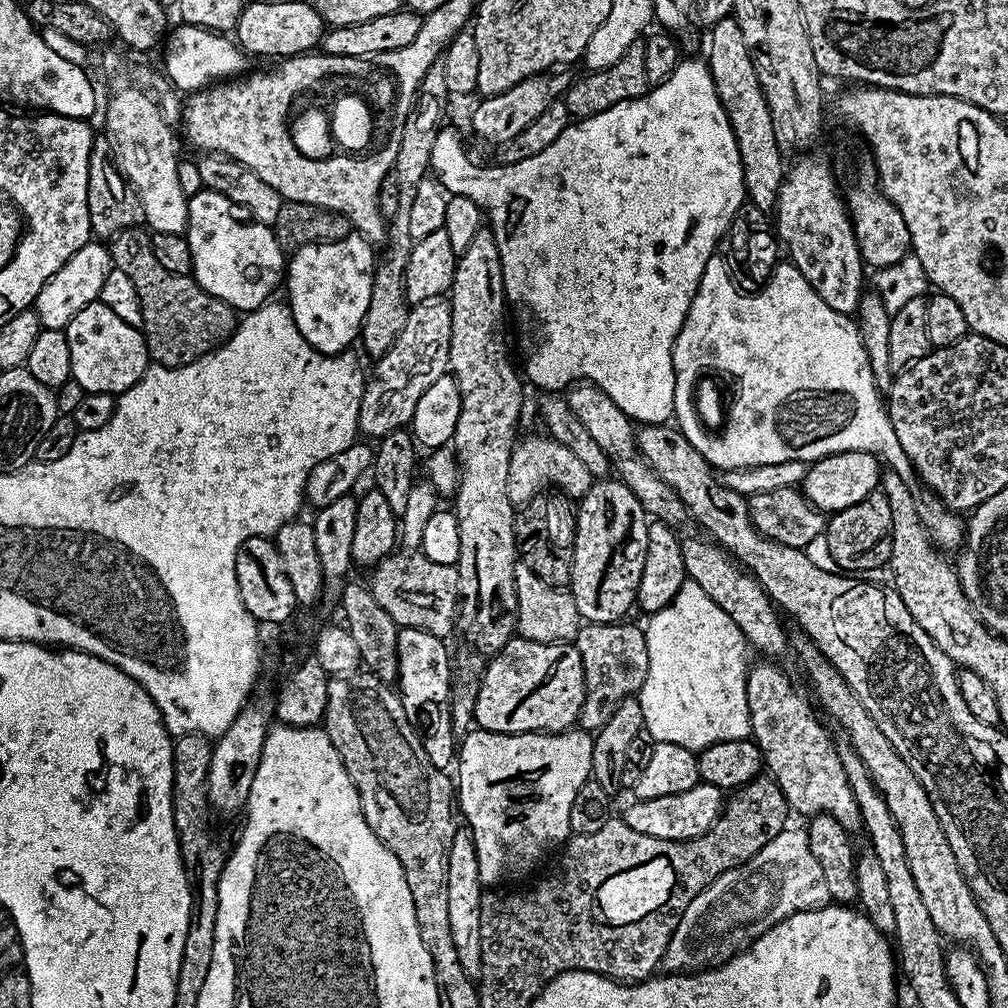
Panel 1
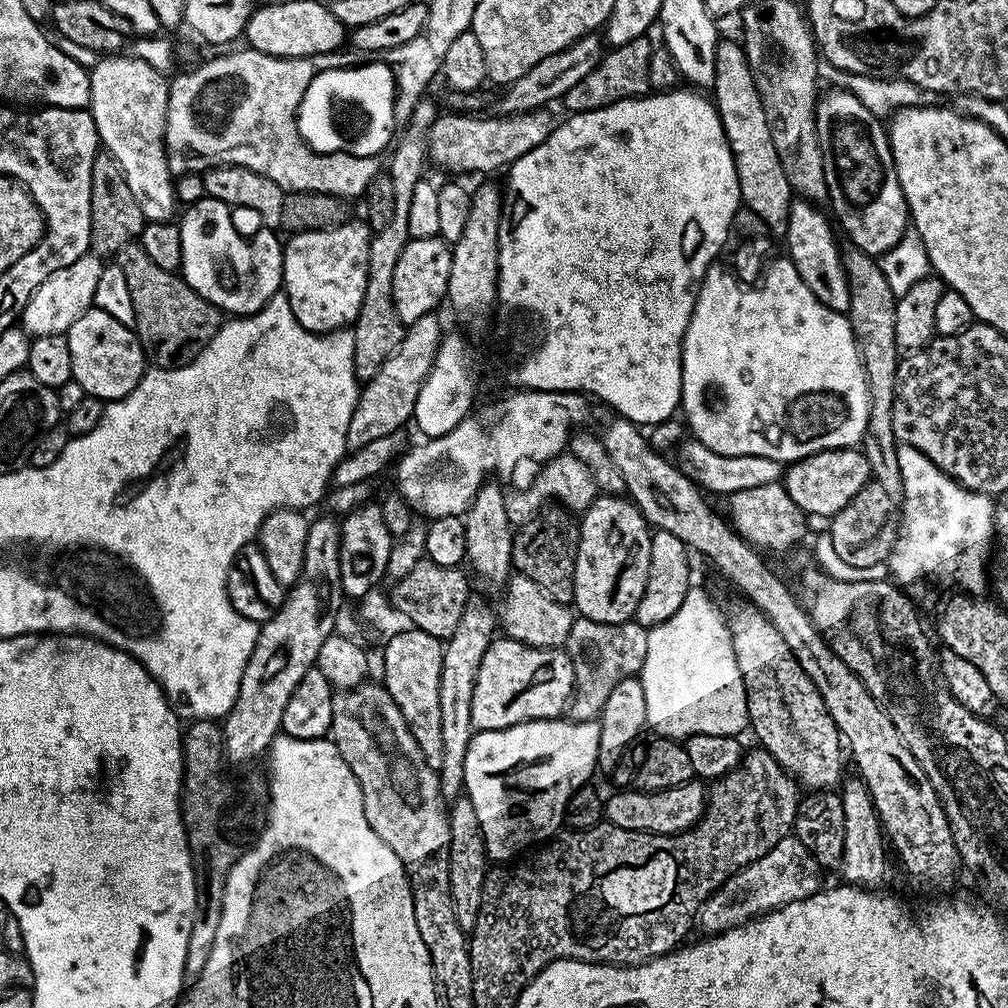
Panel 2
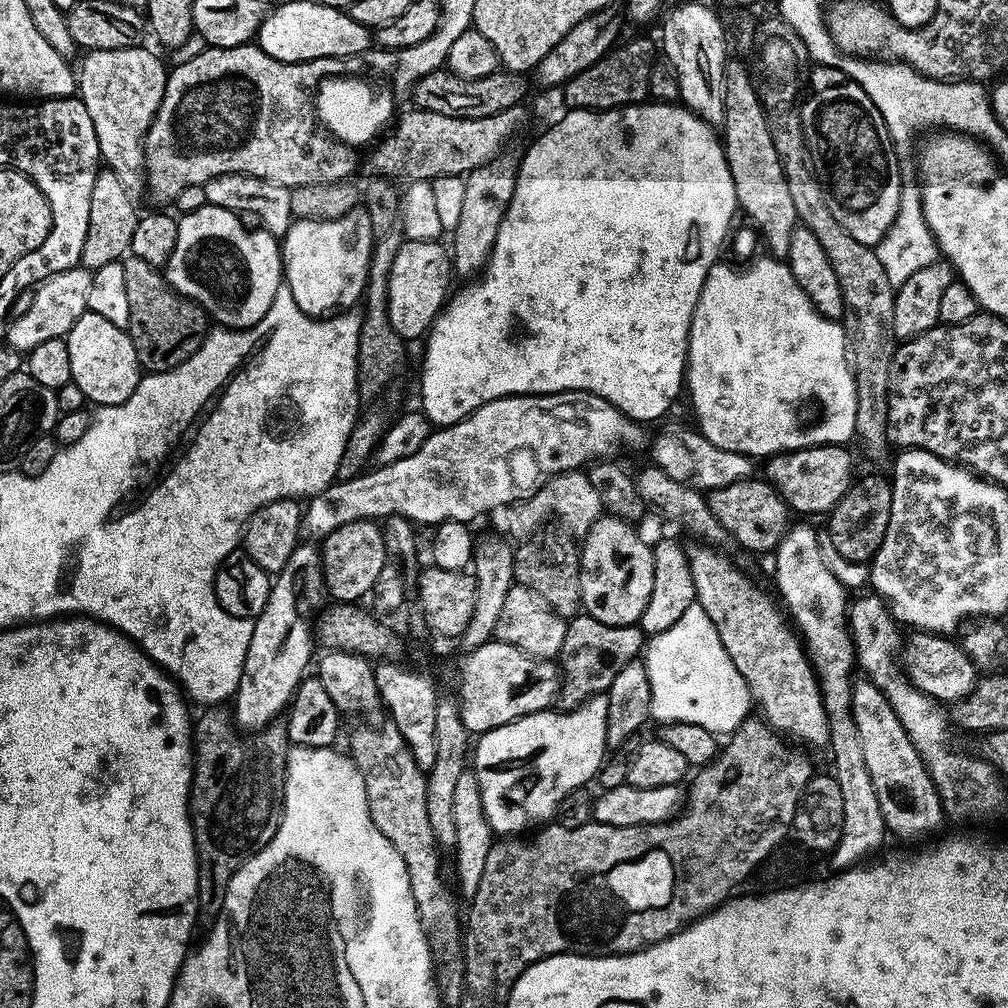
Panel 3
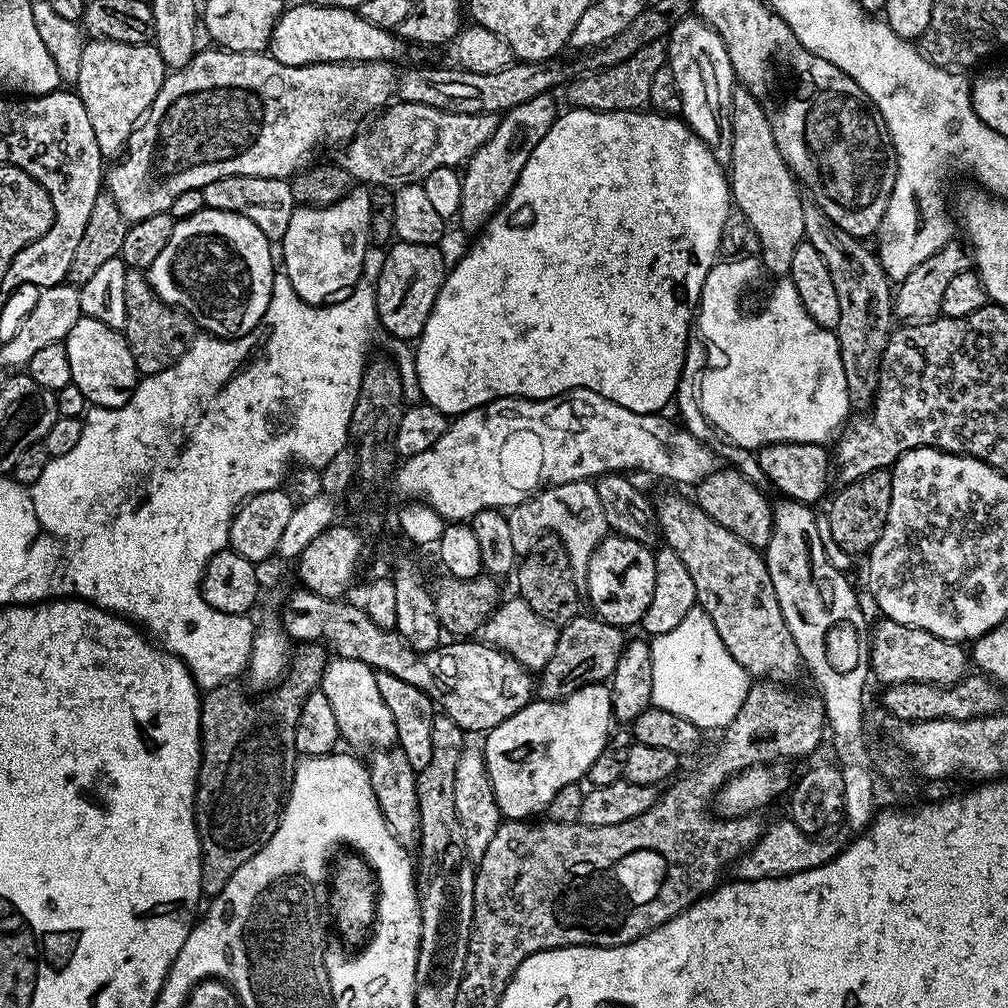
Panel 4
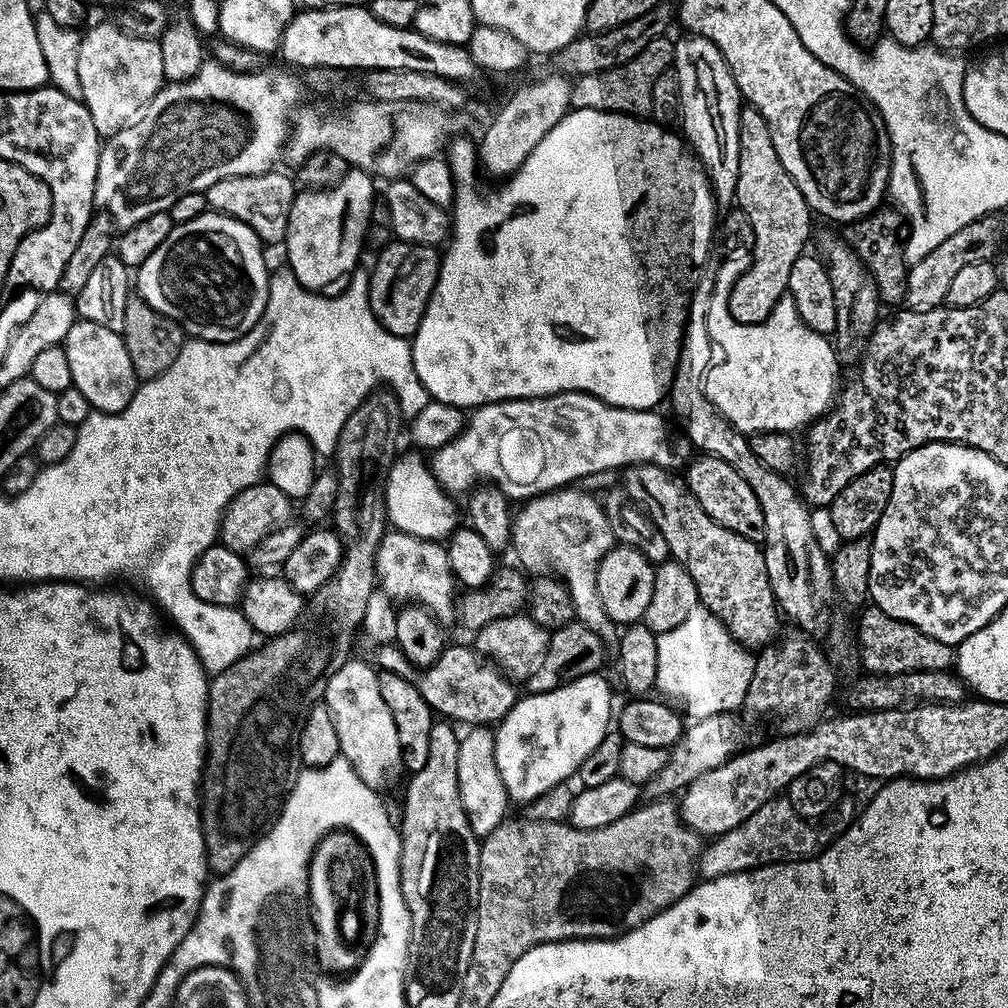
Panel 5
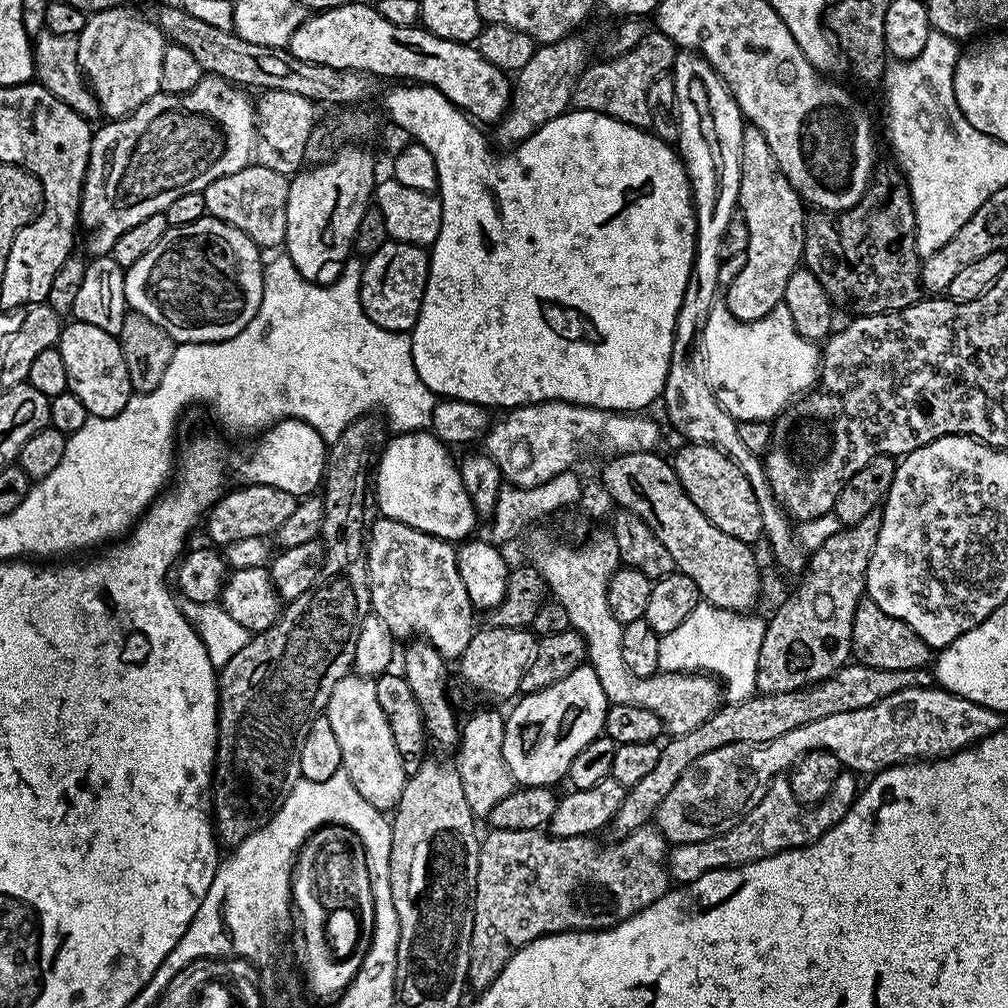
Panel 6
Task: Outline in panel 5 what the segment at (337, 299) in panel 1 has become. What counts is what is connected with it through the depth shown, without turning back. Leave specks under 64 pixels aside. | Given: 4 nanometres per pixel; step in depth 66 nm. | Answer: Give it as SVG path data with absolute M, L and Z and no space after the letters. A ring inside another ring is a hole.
M349 167L345 176L329 188L297 191L290 206L288 235L282 244L288 247L287 267L309 292L327 293L331 284L347 281L361 263L360 251L366 248L370 210L378 196L378 188L376 192L372 183L369 173Z

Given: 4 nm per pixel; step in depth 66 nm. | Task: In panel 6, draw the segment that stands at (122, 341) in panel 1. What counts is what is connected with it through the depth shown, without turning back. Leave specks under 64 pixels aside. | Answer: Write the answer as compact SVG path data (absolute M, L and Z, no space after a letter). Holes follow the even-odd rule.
M72 320L61 327L58 347L62 362L66 362L68 391L86 406L89 416L113 416L123 410L134 393L117 337L98 330L98 326L90 326L90 322Z

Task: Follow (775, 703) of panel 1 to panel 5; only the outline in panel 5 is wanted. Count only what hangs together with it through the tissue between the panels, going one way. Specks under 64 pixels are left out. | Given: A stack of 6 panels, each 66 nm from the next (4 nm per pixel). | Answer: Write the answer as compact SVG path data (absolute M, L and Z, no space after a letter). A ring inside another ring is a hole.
M629 464L623 469L622 475L622 486L626 494L630 494L632 501L652 519L654 526L662 530L671 559L685 568L690 578L694 578L700 604L712 611L726 625L732 637L745 648L760 650L773 643L781 631L782 616L770 586L770 578L766 574L763 547L755 540L747 540L742 538L742 534L734 534L718 526L718 522L714 522L714 518L710 518L710 514L698 506L698 498L694 498L688 489L687 479L673 469L659 468L653 464Z

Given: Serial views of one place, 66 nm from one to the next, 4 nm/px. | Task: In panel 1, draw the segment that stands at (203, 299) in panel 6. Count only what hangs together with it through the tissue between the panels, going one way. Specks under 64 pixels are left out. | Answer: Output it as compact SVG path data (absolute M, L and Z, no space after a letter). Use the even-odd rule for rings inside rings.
M201 190L188 197L186 239L192 259L190 275L202 290L226 302L237 313L247 314L269 303L268 295L285 275L286 252L269 225L243 224L235 214L234 205L217 192Z

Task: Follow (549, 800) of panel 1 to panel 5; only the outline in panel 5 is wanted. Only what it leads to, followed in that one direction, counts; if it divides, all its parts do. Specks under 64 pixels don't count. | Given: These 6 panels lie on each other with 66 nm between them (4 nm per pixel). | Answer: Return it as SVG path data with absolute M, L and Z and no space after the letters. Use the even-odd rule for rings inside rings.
M593 674L590 676L583 676L577 680L570 681L569 684L563 684L558 686L554 690L549 692L543 692L542 694L528 694L524 697L517 699L516 705L510 709L503 720L499 721L498 727L495 729L496 733L496 761L498 762L498 774L502 774L502 782L506 786L508 791L509 801L516 802L521 800L524 806L532 803L532 801L538 799L542 794L546 794L546 790L550 790L554 786L571 781L579 773L582 762L586 758L586 754L590 754L590 750L594 750L594 746L598 746L598 742L602 742L602 738L610 730L611 722L614 720L614 708L612 712L612 688L608 685L608 680L604 677L604 674Z

